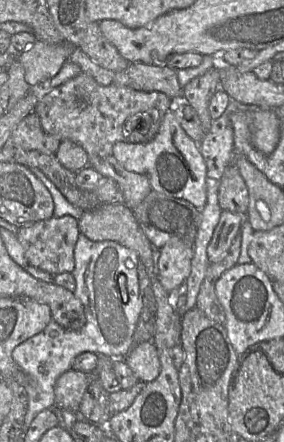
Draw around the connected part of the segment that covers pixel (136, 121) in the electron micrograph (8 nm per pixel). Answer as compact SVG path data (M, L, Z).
M81 72L58 87L49 90L38 100L34 112L38 115L43 130L60 140L71 140L85 149L89 162L92 159L101 159L112 156L113 146L117 142L148 143L159 132L163 116L172 109L173 100L163 92L139 91L123 86L103 86L96 80Z

